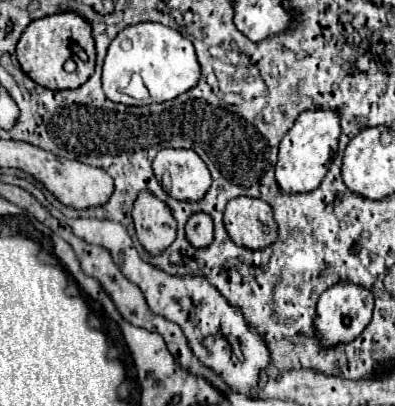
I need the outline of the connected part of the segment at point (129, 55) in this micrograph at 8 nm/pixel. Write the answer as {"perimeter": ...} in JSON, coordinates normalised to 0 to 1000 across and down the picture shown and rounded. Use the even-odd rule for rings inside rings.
{"perimeter":[[[347,57],[347,62],[316,67],[276,111],[266,160],[261,160],[261,224],[281,249],[311,254],[311,259],[413,254],[494,214],[504,200],[504,185],[509,185],[509,170],[494,140],[489,106],[478,96],[468,96],[453,76],[418,67],[408,57]],[[337,180],[352,180],[362,190],[362,204],[377,219],[377,244],[347,249],[306,229],[306,219],[322,214]]]}

